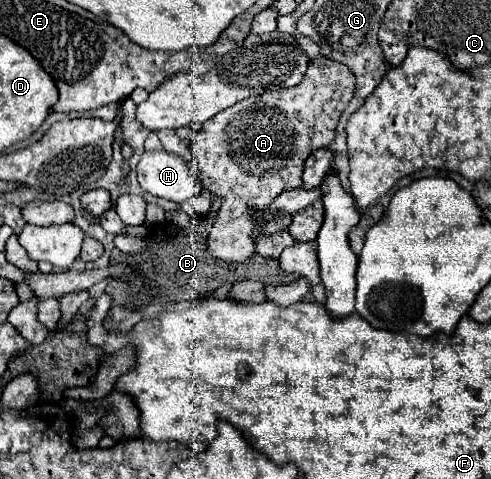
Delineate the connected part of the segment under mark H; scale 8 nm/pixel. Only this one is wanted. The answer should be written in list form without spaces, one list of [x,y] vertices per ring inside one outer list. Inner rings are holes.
[[[163,150],[143,152],[135,170],[145,192],[171,200],[179,206],[203,190],[197,170],[191,168],[181,156]]]

